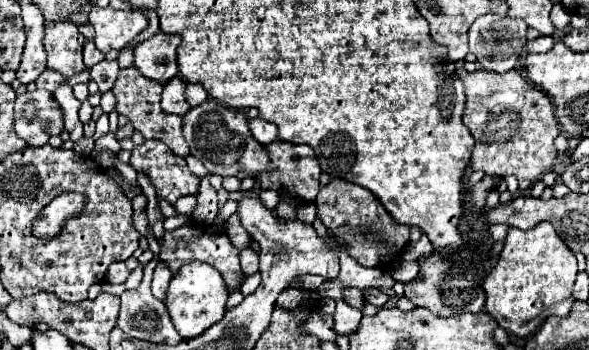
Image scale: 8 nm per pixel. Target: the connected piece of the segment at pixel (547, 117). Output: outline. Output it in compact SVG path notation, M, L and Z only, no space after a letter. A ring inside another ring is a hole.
M461 69L455 73L463 81L467 95L463 123L475 139L469 167L493 177L515 175L519 181L519 191L529 191L531 185L541 179L541 175L551 171L559 159L553 141L561 131L549 97L531 85L517 69L505 73L485 69L469 73Z

